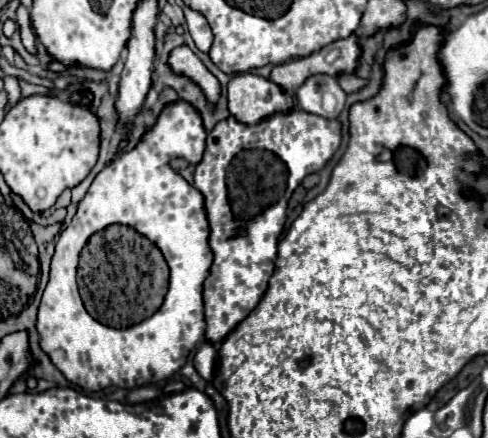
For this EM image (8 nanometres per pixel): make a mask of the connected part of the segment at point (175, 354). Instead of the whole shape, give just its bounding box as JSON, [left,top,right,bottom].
[37,101,213,391]

